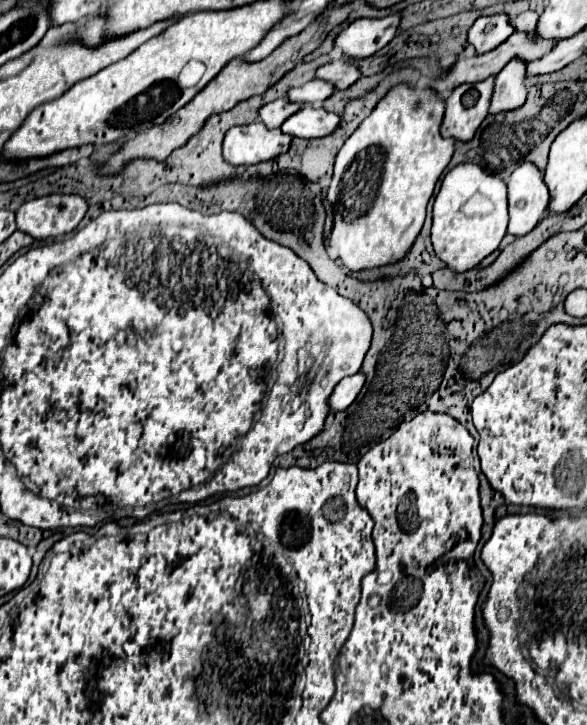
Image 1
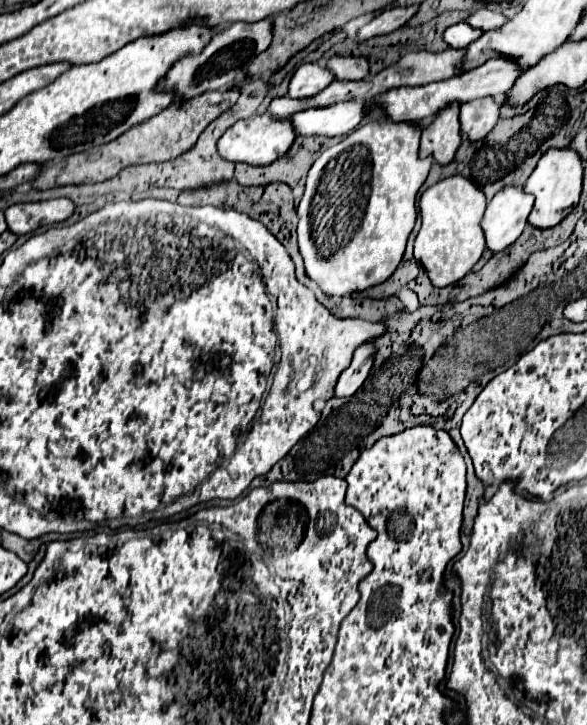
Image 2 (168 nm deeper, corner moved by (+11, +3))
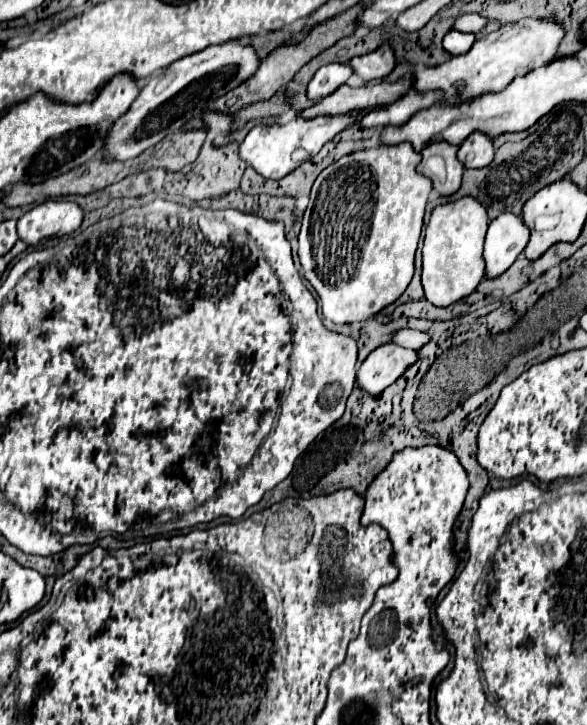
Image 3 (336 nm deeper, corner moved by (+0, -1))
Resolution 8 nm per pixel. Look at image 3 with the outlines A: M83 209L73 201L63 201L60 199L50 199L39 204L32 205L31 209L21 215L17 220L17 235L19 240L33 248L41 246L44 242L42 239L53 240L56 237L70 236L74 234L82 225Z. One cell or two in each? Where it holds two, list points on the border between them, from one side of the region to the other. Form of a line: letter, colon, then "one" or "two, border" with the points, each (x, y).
A: one

